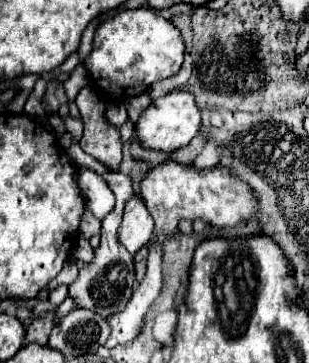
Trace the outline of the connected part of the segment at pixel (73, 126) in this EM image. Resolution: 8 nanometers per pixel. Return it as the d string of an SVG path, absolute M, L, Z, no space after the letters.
M70 115L61 118L65 123L66 130L71 132L73 138L81 138L84 130L84 122L79 118L73 118Z

